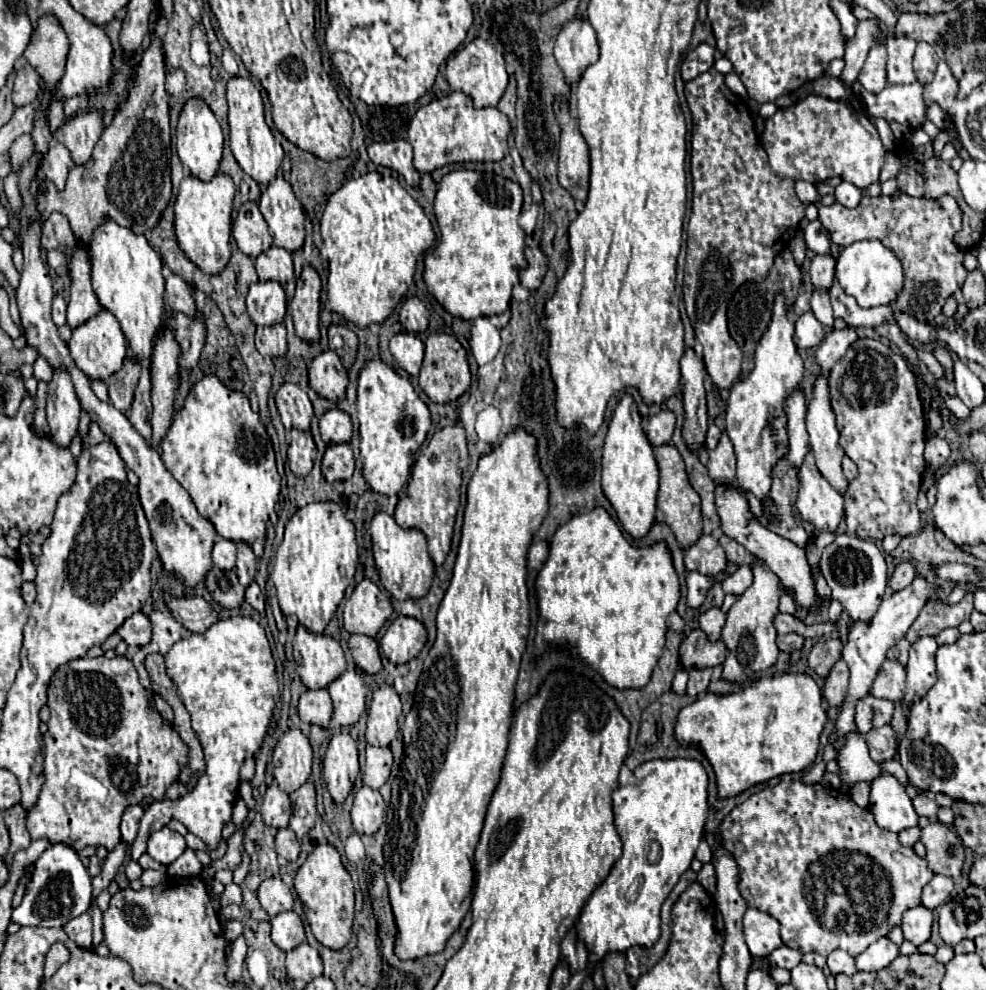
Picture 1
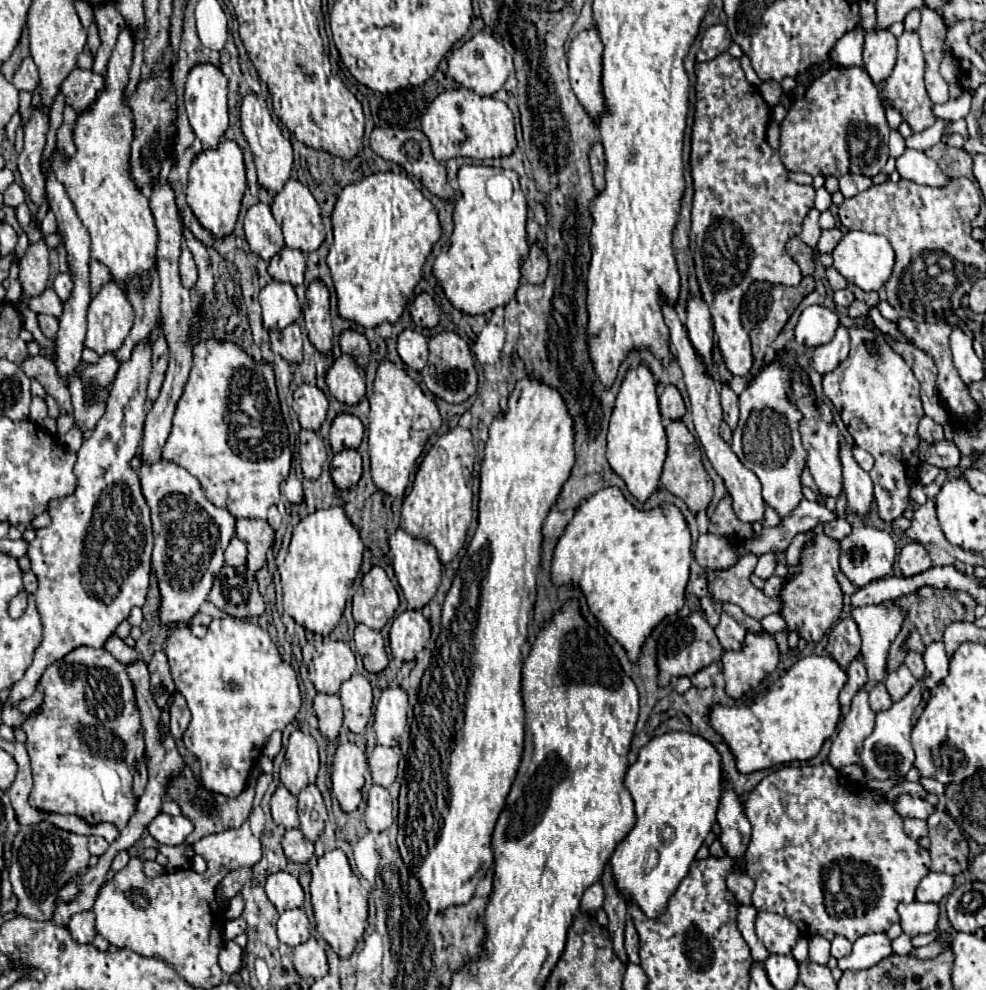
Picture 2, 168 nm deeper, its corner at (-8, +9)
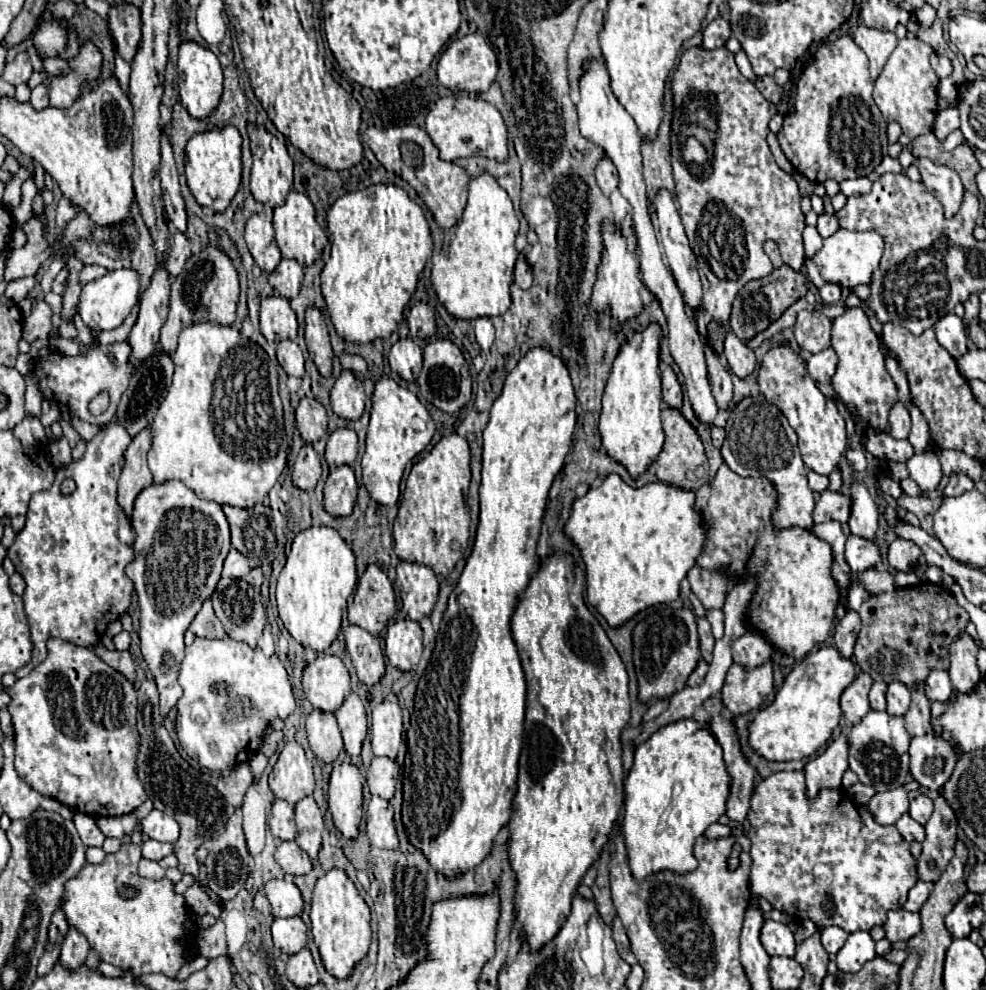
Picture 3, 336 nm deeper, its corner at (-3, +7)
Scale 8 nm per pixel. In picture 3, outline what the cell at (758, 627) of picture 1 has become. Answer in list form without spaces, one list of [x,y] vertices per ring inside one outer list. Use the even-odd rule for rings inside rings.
[[[733,662],[725,676],[721,700],[733,714],[747,714],[749,710],[757,708],[771,690],[773,690],[771,662],[765,662],[753,670],[745,670],[741,664]]]

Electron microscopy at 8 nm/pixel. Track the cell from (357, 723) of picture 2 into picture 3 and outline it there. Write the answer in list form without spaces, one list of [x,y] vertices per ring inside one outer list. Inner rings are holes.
[[[351,692],[341,704],[341,708],[335,712],[335,718],[343,734],[345,750],[349,754],[359,754],[361,744],[367,736],[367,716],[365,716],[363,700],[355,692]]]

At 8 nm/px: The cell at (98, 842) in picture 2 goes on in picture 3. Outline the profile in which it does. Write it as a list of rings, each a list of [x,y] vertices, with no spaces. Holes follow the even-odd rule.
[[[75,812],[73,822],[75,822],[75,828],[77,828],[77,832],[79,832],[79,836],[81,836],[81,840],[83,840],[83,844],[85,844],[87,848],[91,848],[91,846],[101,848],[101,846],[103,846],[105,836],[103,836],[101,830],[95,826],[95,820],[93,820],[91,816],[81,814],[81,812]]]

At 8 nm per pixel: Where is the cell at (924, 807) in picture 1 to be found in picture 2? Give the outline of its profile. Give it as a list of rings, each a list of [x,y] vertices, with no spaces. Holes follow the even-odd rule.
[[[904,780],[904,782],[892,786],[892,788],[886,792],[888,802],[892,802],[892,798],[896,798],[896,794],[912,794],[912,796],[916,796],[916,798],[924,798],[924,796],[926,796],[926,790],[924,790],[918,782],[908,782],[908,780]]]

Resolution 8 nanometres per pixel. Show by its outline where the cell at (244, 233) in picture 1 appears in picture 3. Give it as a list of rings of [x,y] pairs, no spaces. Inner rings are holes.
[[[253,214],[247,220],[245,242],[255,264],[263,272],[273,272],[277,268],[277,264],[281,262],[281,252],[275,242],[273,224],[267,218],[263,218],[261,214]]]

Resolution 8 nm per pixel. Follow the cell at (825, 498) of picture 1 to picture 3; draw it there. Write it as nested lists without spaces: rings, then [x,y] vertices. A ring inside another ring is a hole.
[[[789,344],[769,350],[763,356],[763,362],[759,368],[759,388],[767,400],[777,404],[777,408],[789,420],[791,428],[797,432],[799,450],[803,454],[805,466],[821,476],[829,476],[837,468],[837,464],[847,448],[845,420],[837,412],[835,402],[825,398],[817,390],[815,382],[807,376],[805,360],[799,354],[795,354]]]

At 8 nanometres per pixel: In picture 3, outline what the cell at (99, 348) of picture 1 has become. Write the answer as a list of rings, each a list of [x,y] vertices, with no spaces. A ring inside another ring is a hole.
[[[129,268],[113,270],[113,272],[107,272],[103,278],[93,280],[83,286],[81,302],[79,302],[79,316],[85,322],[85,326],[91,330],[97,330],[97,332],[115,330],[129,316],[137,300],[139,300],[139,274]]]

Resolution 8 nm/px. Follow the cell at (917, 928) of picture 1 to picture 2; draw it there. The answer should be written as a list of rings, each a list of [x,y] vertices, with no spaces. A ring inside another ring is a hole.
[[[922,902],[900,904],[898,914],[900,914],[902,932],[908,934],[910,938],[936,930],[938,904],[922,904]]]

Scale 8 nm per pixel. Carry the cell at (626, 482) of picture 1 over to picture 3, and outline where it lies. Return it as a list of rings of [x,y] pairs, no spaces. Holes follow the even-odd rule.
[[[651,324],[643,332],[633,334],[619,350],[603,394],[603,410],[599,432],[607,454],[623,464],[633,480],[637,480],[659,456],[663,448],[661,430],[661,378],[659,378],[659,326]]]

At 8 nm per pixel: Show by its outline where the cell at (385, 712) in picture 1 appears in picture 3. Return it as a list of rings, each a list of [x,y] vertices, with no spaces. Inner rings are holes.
[[[383,700],[371,712],[371,744],[375,756],[395,758],[403,742],[401,708],[395,702]]]

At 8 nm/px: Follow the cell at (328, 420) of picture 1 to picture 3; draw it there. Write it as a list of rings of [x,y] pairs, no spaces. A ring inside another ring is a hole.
[[[337,428],[329,434],[327,448],[325,448],[325,460],[331,468],[339,464],[353,466],[357,458],[357,434],[349,428]]]

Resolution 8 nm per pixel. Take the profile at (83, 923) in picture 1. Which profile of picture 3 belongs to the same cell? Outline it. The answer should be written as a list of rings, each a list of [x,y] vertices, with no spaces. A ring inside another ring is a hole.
[[[71,928],[69,934],[65,936],[63,940],[63,946],[61,946],[61,964],[65,968],[77,968],[79,964],[85,962],[87,958],[87,952],[89,952],[89,942],[87,938],[77,930],[77,928]]]

